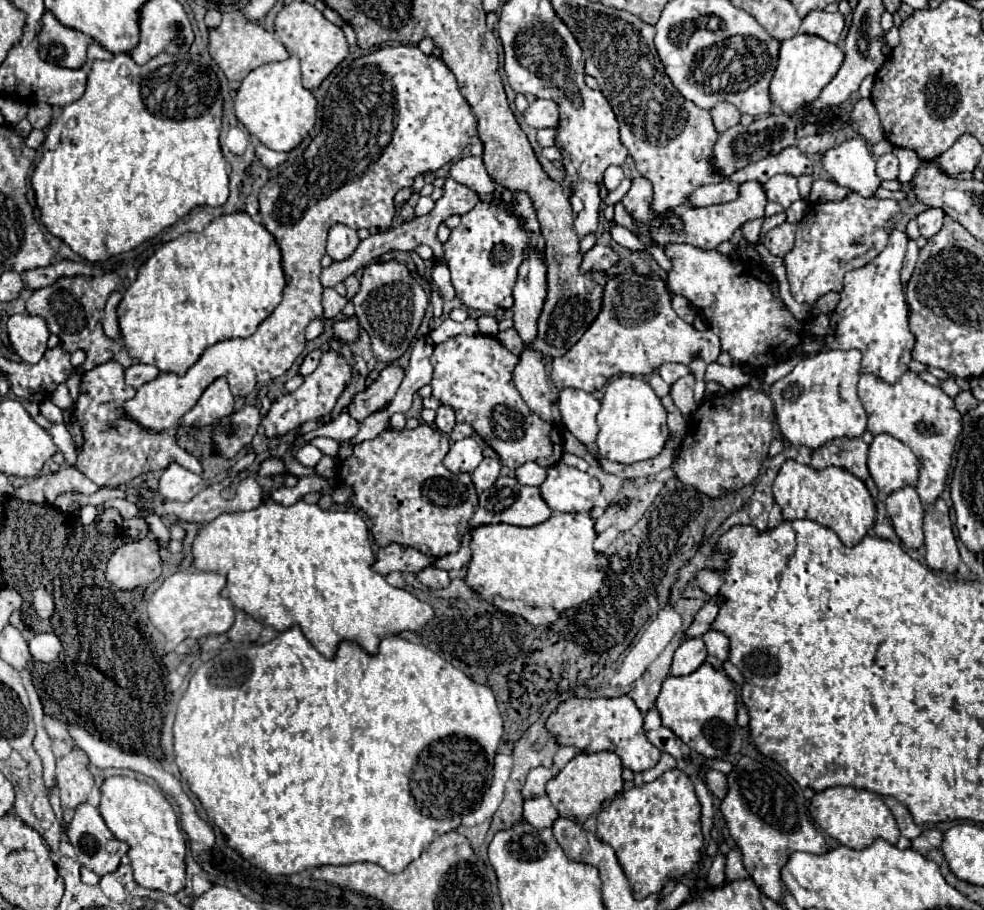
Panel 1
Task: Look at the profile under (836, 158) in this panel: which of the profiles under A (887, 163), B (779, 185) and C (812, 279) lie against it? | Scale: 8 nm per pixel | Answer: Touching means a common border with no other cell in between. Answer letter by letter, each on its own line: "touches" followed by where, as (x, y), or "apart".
A: touches (875, 171)
B: apart
C: touches (862, 196)

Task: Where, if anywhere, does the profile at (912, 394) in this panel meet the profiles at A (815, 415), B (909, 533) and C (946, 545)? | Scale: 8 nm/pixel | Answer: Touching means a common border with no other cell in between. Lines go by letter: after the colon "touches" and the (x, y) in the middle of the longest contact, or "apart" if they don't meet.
A: touches (861, 402)
B: touches (919, 497)
C: touches (933, 502)

